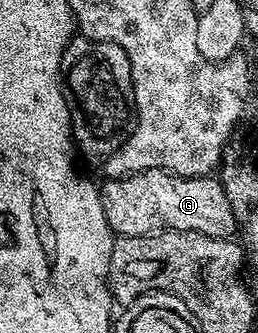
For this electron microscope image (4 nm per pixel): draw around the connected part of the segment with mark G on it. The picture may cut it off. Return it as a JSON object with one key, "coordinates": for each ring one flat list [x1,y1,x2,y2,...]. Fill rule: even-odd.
{"coordinates":[[156,170,141,171,122,179,106,179,103,184,100,194,104,213,115,236,152,235,156,231,199,231,208,237,229,239,237,232,238,222,232,213,232,205,228,205,228,197,217,178,171,175,169,171]]}

